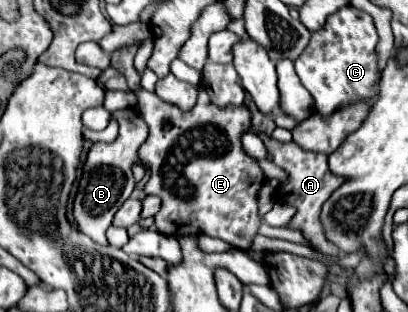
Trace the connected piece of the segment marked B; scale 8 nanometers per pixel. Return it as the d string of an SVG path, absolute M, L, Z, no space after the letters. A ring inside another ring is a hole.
M131 107L113 111L111 119L115 119L119 123L119 135L113 143L103 143L103 141L93 143L93 147L89 149L87 159L83 163L83 173L77 183L77 193L73 199L73 225L81 233L85 233L93 241L97 241L99 245L107 245L105 231L113 223L113 215L117 213L117 209L129 199L129 195L135 187L133 171L131 171L133 165L141 165L141 167L145 167L145 171L149 171L149 165L145 161L141 161L139 153L137 153L139 147L149 137L149 129L147 129L145 121L141 121L141 125L139 125L139 115L135 115L135 109L131 109Z

